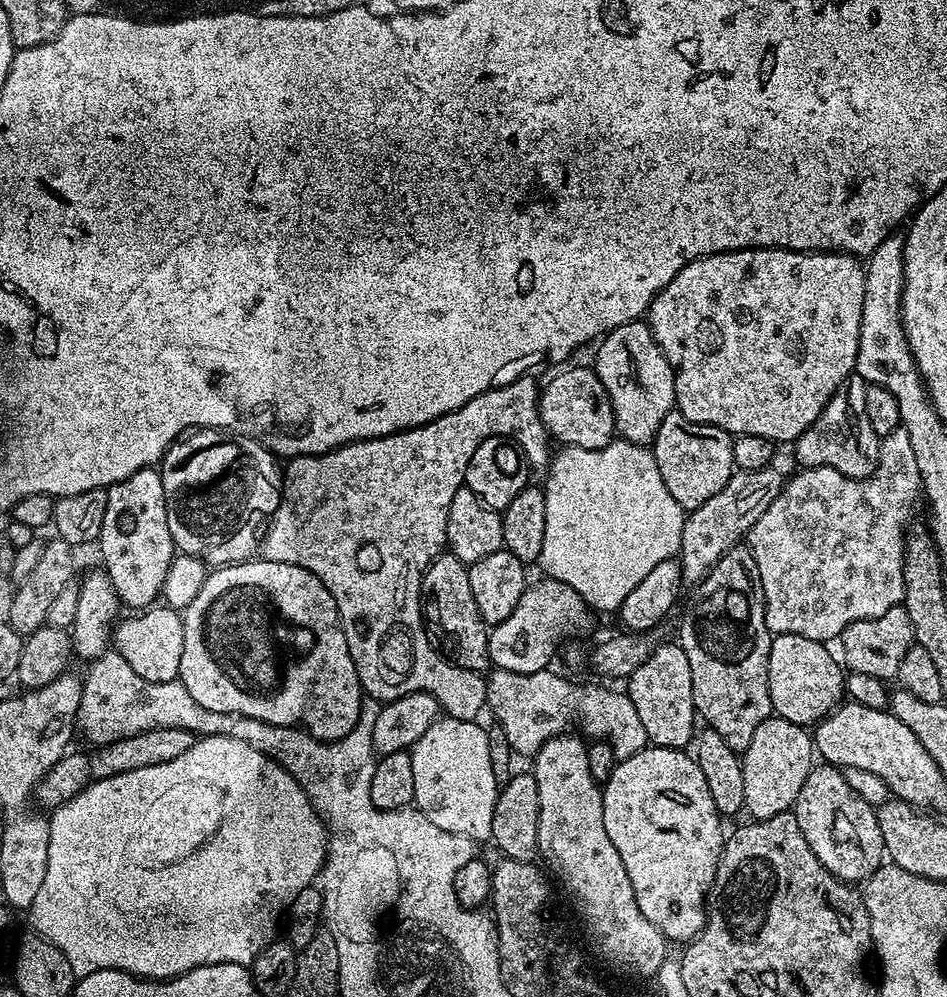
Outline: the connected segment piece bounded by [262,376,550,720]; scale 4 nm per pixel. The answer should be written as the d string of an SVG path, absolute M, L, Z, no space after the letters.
M528 376L522 377L521 380L512 380L509 384L502 384L489 388L487 392L478 394L458 410L447 412L445 416L439 416L437 420L431 420L429 424L423 424L420 428L407 428L405 432L379 436L373 440L356 440L352 444L343 444L340 448L334 448L331 452L323 452L321 456L294 456L287 461L288 468L286 464L283 469L280 502L275 505L274 511L267 521L266 531L262 536L263 559L302 566L313 572L322 582L322 586L326 586L326 590L330 590L340 615L340 628L346 634L346 646L350 650L350 658L354 658L360 687L373 700L387 702L402 698L411 692L425 692L434 697L439 702L441 709L453 720L476 720L479 717L479 712L485 711L488 703L485 677L478 672L464 671L451 659L441 655L434 647L429 629L422 619L422 585L424 572L431 566L433 560L445 551L448 543L446 518L450 514L450 502L454 502L456 491L464 487L466 466L470 462L470 458L474 458L474 450L478 450L478 446L482 446L482 442L486 442L486 438L494 438L495 436L511 438L524 453L533 469L547 469L550 463L550 451L548 452L550 437L548 431L544 429L544 423L540 421L537 385L532 385L532 380Z

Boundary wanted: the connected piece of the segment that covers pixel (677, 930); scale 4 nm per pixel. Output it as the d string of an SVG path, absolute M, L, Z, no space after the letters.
M649 746L619 761L610 778L603 781L602 791L602 822L606 822L606 834L610 834L618 858L622 858L622 866L626 866L626 874L630 874L638 910L642 910L669 941L691 942L704 925L706 894L712 889L726 843L726 832L720 829L722 817L714 806L714 798L710 798L710 786L706 786L702 770L687 751Z

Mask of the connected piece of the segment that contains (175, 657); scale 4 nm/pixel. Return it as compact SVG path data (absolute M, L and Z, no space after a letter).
M152 606L137 616L140 617L121 619L113 627L113 651L121 654L130 663L130 668L146 681L165 684L179 679L185 642L183 615L167 606Z

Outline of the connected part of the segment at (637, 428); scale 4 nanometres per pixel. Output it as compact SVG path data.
M643 319L618 326L599 341L594 371L612 403L617 433L632 444L651 445L662 418L676 408L676 375Z

